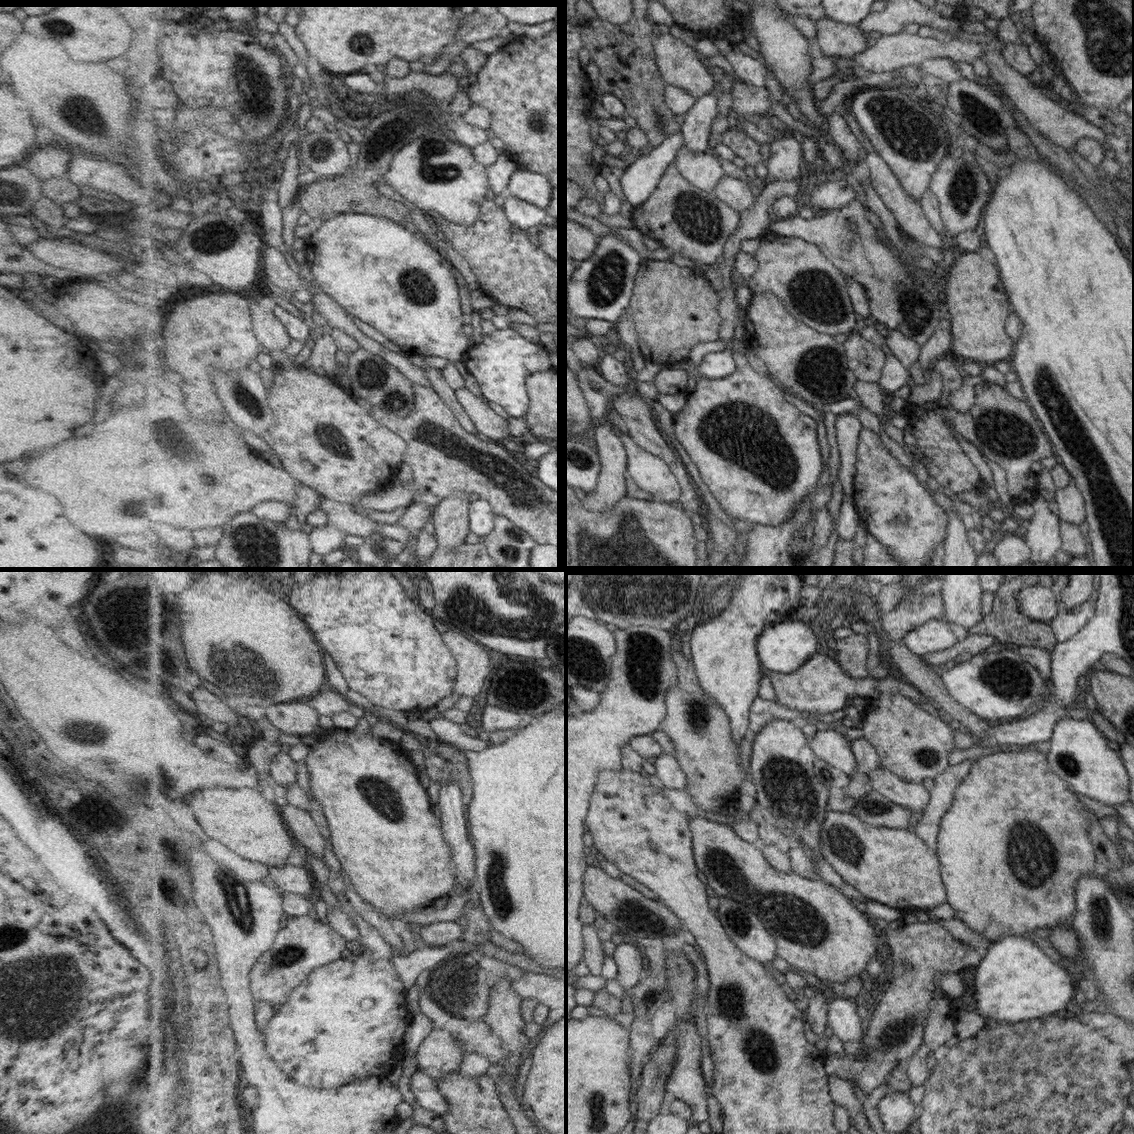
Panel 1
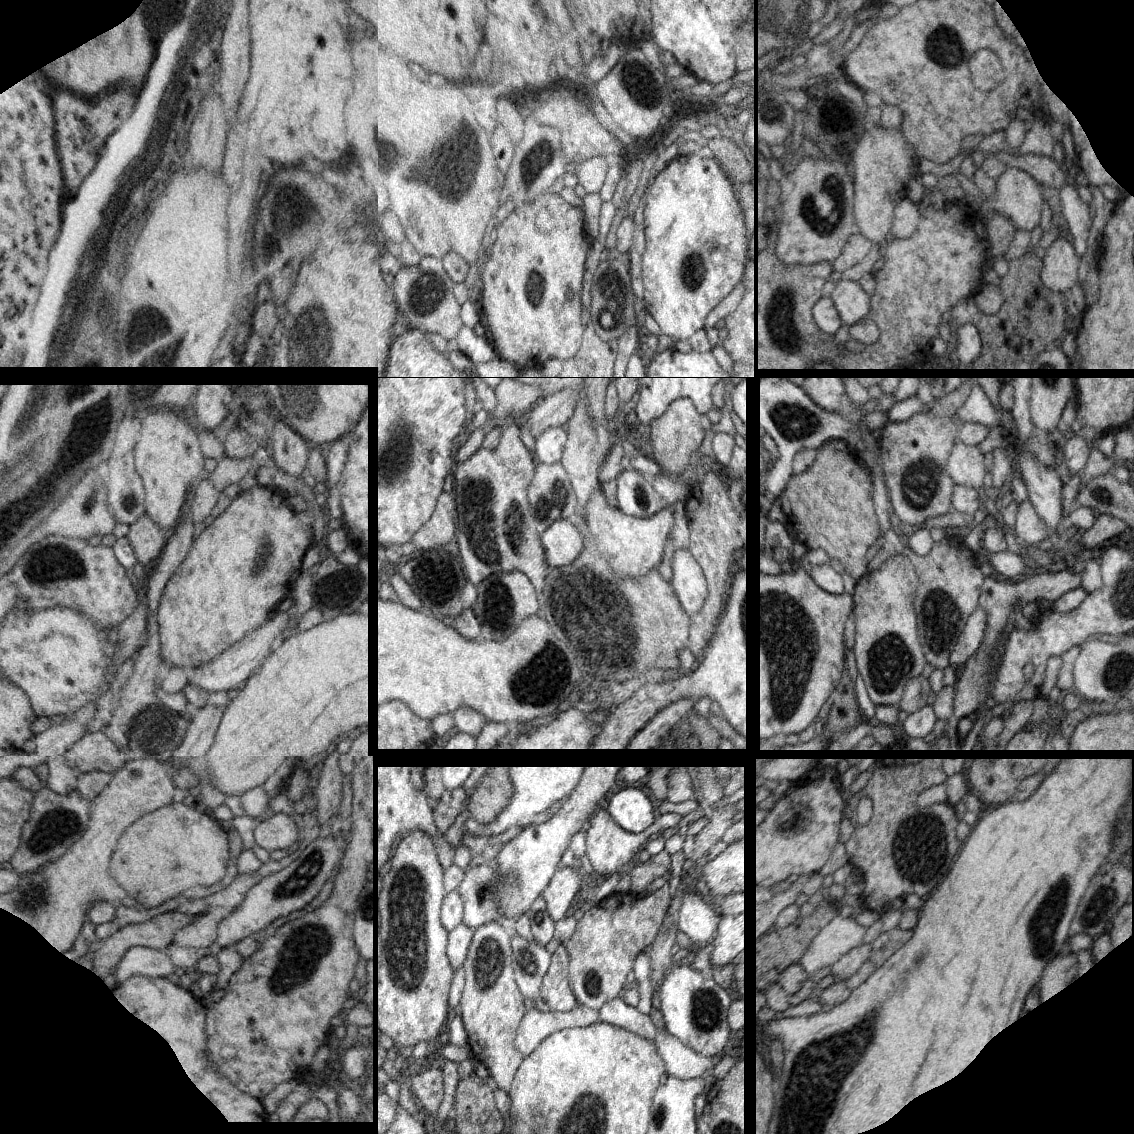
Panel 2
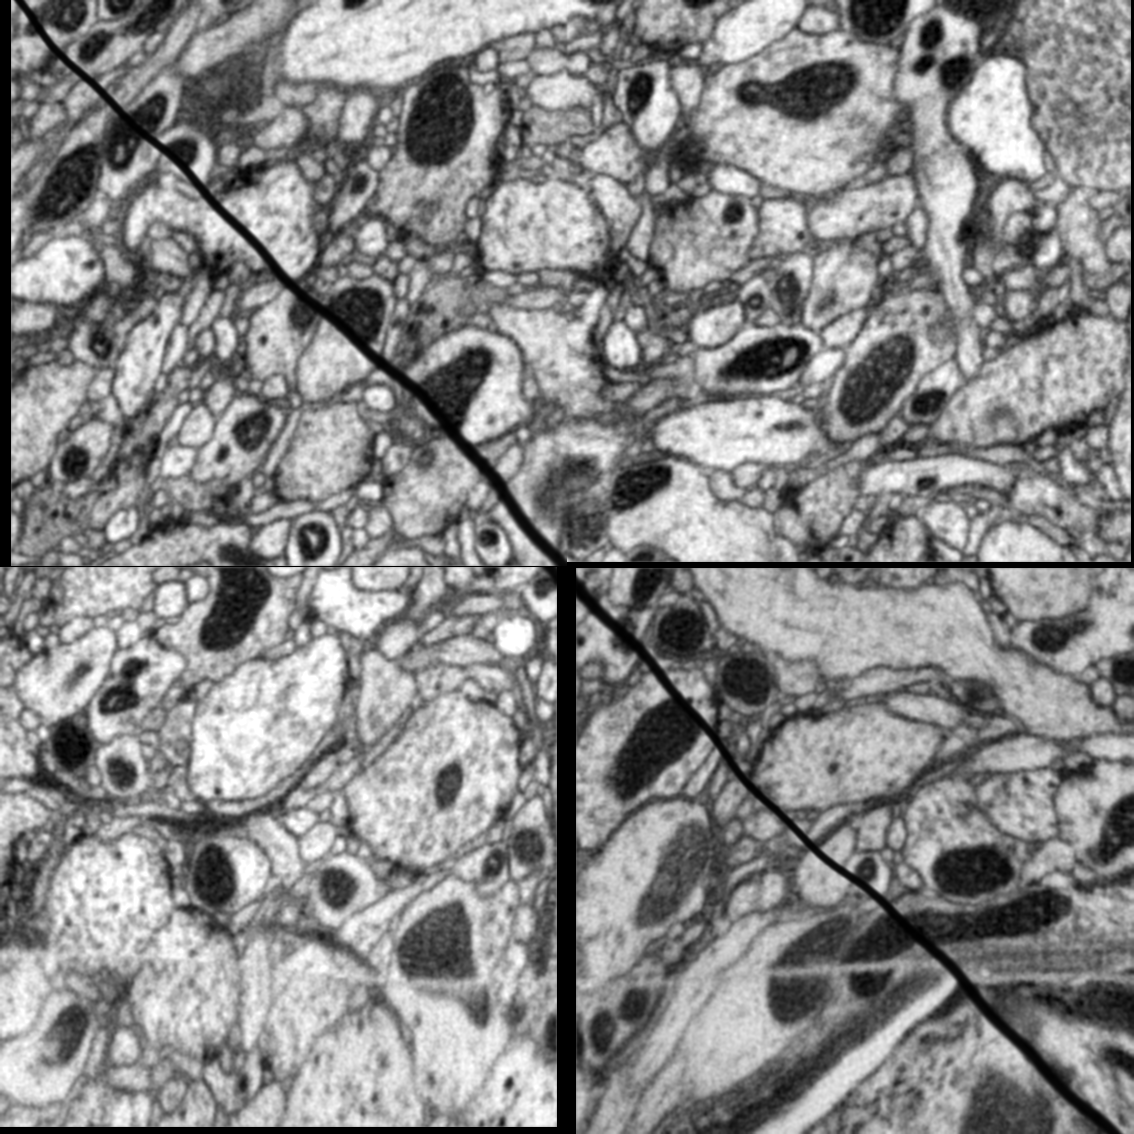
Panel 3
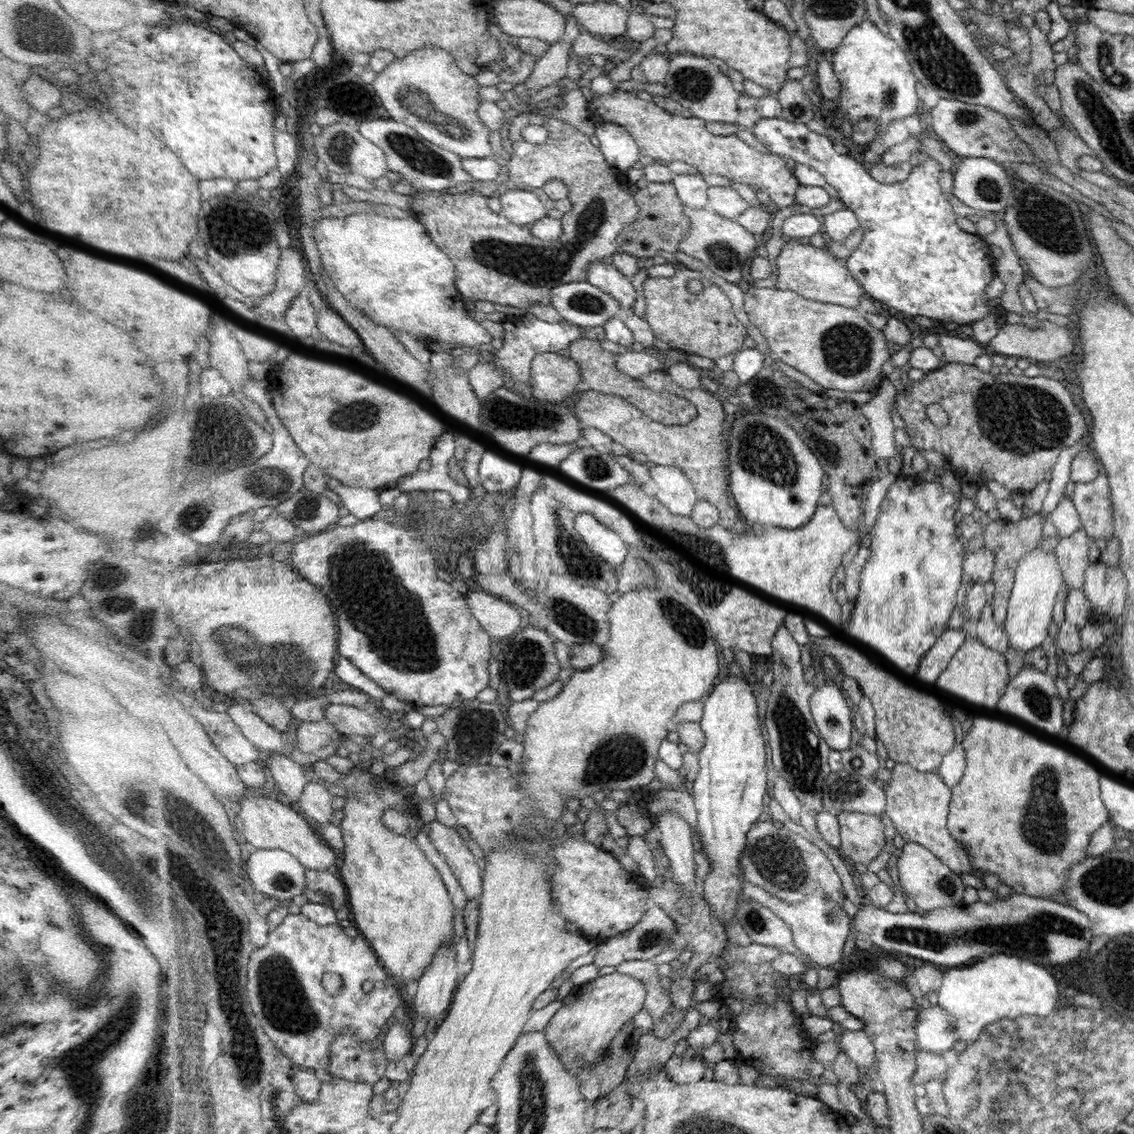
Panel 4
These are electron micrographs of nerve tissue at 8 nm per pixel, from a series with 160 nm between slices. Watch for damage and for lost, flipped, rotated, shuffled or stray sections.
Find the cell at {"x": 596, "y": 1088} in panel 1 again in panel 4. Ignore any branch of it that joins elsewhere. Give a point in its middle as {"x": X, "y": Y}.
{"x": 594, "y": 1014}

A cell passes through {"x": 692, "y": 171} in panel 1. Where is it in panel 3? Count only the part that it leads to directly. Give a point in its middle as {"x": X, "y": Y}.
{"x": 198, "y": 426}

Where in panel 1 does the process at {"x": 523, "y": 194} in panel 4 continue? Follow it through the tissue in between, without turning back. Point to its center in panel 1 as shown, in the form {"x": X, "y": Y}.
{"x": 530, "y": 187}

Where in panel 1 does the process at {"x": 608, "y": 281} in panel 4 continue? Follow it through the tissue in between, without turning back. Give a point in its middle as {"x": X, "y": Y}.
{"x": 573, "y": 238}

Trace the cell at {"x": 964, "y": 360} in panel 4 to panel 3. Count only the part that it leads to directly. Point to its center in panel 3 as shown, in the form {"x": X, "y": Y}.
{"x": 359, "y": 182}

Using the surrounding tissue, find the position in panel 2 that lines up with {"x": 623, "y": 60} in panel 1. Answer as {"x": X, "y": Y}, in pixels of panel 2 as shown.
{"x": 1016, "y": 316}

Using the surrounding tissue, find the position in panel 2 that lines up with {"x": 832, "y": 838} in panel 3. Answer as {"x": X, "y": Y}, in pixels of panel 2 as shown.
{"x": 177, "y": 518}

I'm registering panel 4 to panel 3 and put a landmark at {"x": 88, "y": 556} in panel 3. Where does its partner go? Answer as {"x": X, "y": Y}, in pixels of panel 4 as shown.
{"x": 581, "y": 106}

